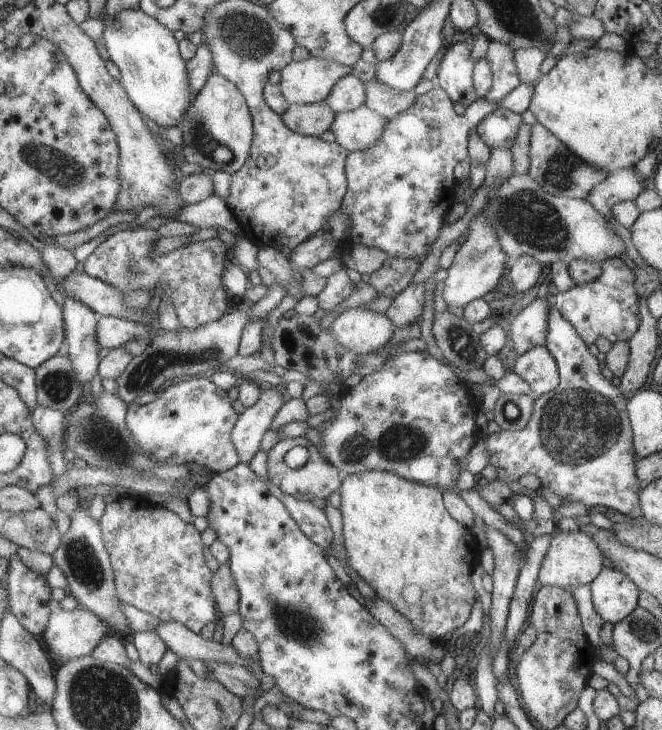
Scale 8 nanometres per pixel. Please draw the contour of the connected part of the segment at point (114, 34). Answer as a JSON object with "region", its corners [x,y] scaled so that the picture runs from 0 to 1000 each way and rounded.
{"region":[[[195,11],[162,22],[156,53],[168,82],[183,99],[183,116],[202,145],[239,173],[270,173],[295,132],[261,44],[210,12]]]}

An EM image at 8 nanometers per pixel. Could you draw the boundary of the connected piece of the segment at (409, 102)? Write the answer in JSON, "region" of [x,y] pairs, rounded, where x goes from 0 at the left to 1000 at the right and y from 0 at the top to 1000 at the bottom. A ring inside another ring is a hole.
{"region":[[[562,107],[553,112],[553,140],[559,149],[576,156],[585,166],[615,152],[628,138],[630,129],[589,121],[583,114]]]}

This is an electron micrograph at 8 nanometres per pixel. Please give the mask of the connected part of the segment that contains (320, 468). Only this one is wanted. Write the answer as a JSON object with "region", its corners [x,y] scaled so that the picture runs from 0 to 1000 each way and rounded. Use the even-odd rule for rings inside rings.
{"region":[[[462,599],[421,603],[403,622],[406,655],[434,678],[459,686],[471,686],[473,682],[489,682],[492,685],[498,677],[508,674],[515,667],[518,658],[512,644],[502,634],[495,633]],[[444,611],[461,611],[467,619],[464,633],[455,641],[441,642],[429,632],[429,623],[435,616],[441,616]]]}

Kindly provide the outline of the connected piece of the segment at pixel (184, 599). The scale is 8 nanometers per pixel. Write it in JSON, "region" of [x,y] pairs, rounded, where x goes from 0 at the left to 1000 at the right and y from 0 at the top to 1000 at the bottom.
{"region":[[[180,679],[160,690],[150,716],[172,782],[177,818],[183,826],[202,829],[213,837],[237,844],[243,851],[276,855],[296,868],[316,852],[326,852],[332,847],[319,801],[322,784],[310,766],[304,729],[290,715],[278,715],[276,710],[224,682]]]}

